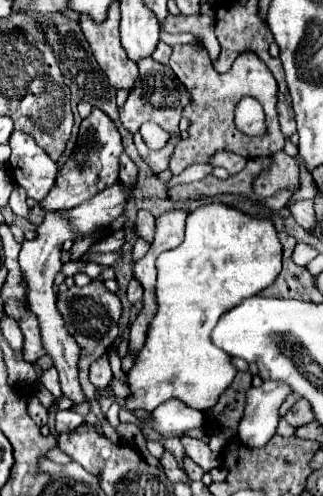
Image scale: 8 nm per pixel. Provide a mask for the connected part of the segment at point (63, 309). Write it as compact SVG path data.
M92 280L92 284L88 284L84 288L72 286L72 288L64 290L64 292L58 292L56 306L58 306L58 312L62 314L62 320L64 320L66 330L74 336L74 340L80 346L78 380L80 380L80 386L82 386L84 396L88 400L92 400L96 396L96 388L88 380L88 368L90 368L92 362L96 362L114 344L114 338L120 336L120 330L118 330L118 318L120 318L120 312L122 312L120 300L118 300L116 294L112 294L104 286L104 282Z

